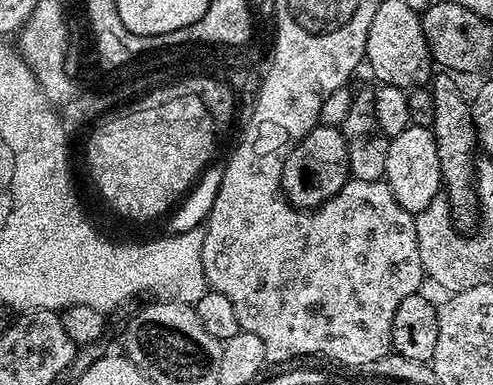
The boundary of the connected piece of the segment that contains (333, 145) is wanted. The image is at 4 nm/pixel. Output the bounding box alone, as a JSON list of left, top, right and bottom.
[280,124,350,209]

